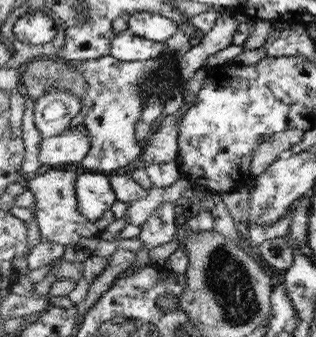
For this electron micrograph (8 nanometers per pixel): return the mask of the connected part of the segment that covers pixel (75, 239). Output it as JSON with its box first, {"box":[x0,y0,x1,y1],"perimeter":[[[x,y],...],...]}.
{"box":[30,168,118,248],"perimeter":[[[75,168],[52,169],[43,175],[31,177],[30,190],[37,197],[36,215],[42,240],[49,243],[61,243],[66,248],[78,247],[85,237],[87,239],[99,237],[111,223],[118,220],[113,209],[107,211],[99,221],[91,221],[89,217],[85,217],[80,209],[78,197],[79,177]]]}

